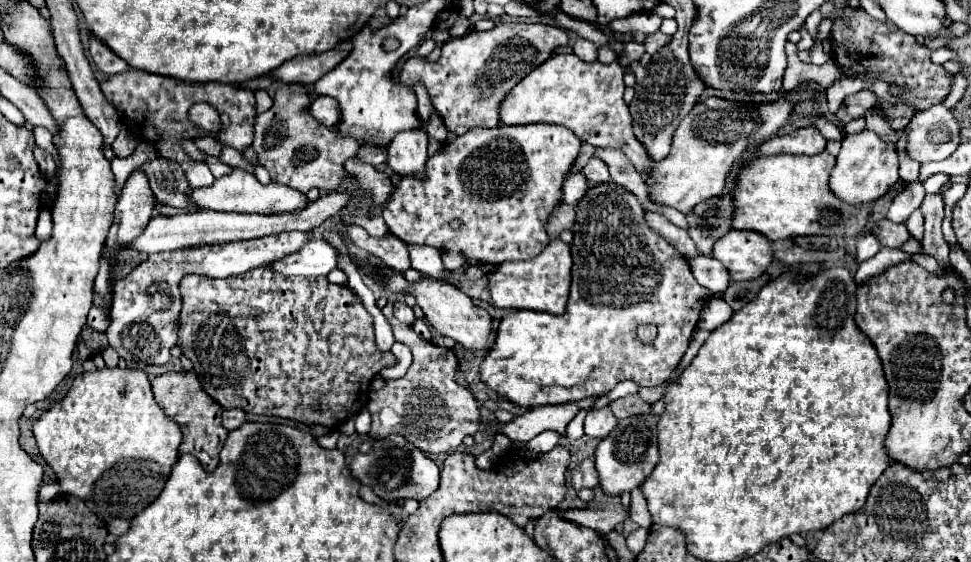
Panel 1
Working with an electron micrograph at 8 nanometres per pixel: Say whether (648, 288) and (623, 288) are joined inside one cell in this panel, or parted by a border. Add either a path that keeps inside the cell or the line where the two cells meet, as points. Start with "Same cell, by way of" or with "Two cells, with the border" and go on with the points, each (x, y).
Same cell, by way of (636, 289)

